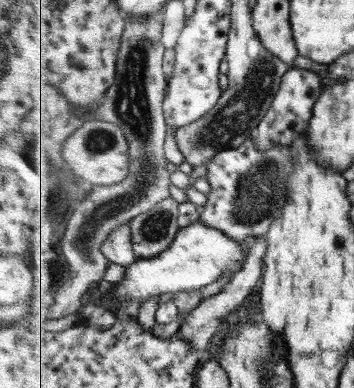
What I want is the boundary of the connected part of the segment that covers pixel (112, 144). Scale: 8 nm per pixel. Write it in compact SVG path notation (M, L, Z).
M99 118L87 120L64 143L63 157L66 165L90 187L112 186L126 180L131 171L129 141L120 125L101 121Z

